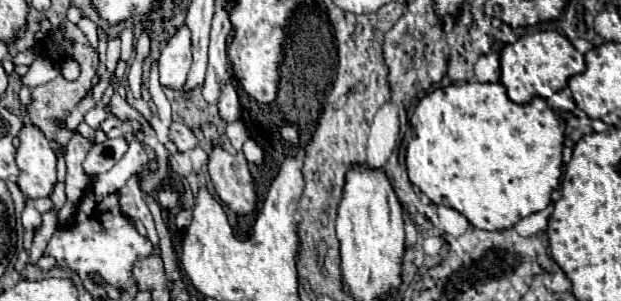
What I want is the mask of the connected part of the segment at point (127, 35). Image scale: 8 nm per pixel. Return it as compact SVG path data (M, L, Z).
M125 27L121 33L121 59L123 61L129 59L131 49L133 49L133 31L131 31L131 27Z

